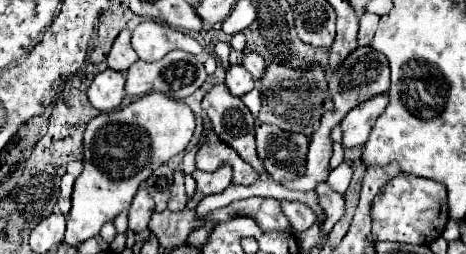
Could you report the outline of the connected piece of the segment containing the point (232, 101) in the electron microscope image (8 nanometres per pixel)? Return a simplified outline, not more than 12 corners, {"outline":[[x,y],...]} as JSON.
{"outline":[[225,84],[201,102],[213,130],[257,172],[253,114]]}

